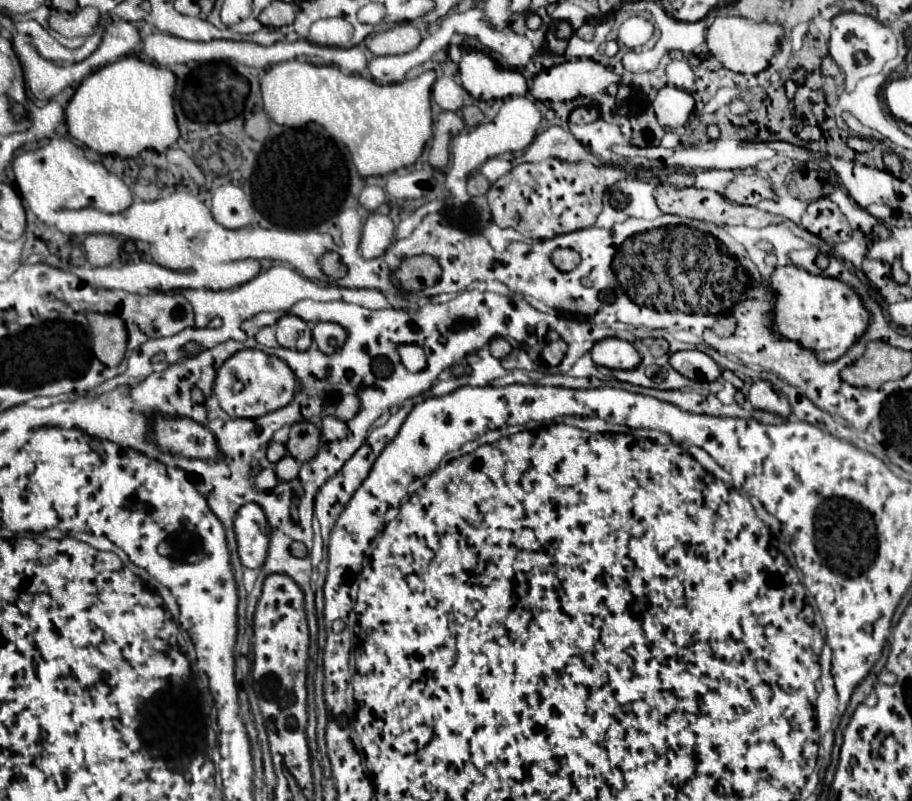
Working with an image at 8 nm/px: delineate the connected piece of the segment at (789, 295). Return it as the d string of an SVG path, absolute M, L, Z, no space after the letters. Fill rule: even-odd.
M781 266L771 276L771 286L777 292L775 310L773 310L773 314L775 314L773 320L775 320L777 332L789 340L799 342L805 348L811 348L821 362L833 362L833 360L841 358L869 328L871 312L865 308L861 296L849 284L845 284L837 278L815 276L815 274L809 274L805 270L795 268L795 266Z

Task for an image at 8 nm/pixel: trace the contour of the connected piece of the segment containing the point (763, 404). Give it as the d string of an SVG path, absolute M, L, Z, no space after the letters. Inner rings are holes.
M767 380L753 382L747 390L747 400L753 404L753 408L767 410L767 412L779 414L783 418L787 418L791 412L787 398L779 390L775 390Z

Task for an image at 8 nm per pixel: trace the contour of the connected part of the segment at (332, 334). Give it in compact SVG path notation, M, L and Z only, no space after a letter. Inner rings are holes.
M317 322L313 326L313 340L323 354L335 354L345 344L347 332L335 322Z

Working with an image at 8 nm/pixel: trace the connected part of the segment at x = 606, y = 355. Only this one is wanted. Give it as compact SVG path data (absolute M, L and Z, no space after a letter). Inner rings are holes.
M603 338L597 342L597 346L591 350L591 358L599 366L619 370L631 370L641 362L639 352L633 348L633 344L619 338Z

